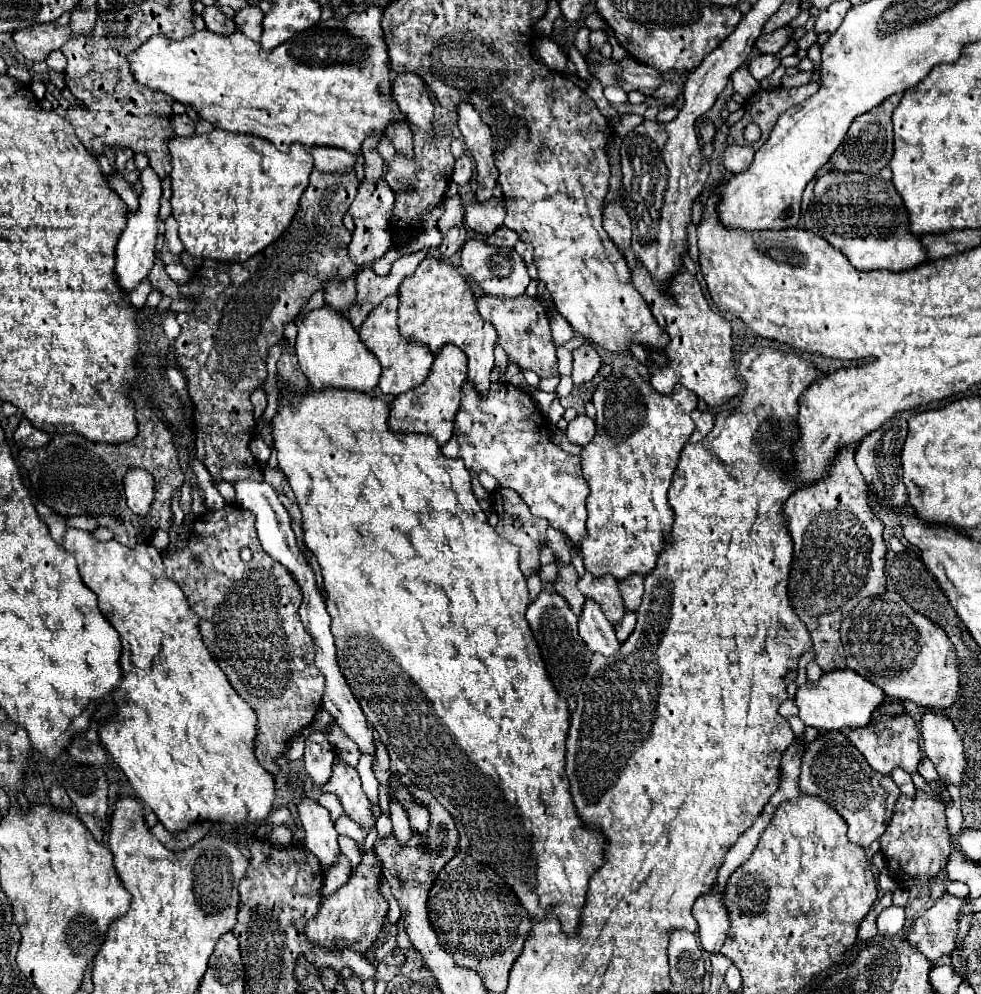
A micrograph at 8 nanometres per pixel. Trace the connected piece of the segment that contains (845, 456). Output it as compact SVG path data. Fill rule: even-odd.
M848 447L840 451L830 475L808 489L792 493L782 509L788 533L794 539L788 581L788 597L794 603L792 609L810 633L816 663L822 671L842 669L846 661L840 643L842 619L864 597L886 591L884 525L868 505L868 485L856 467L854 449Z

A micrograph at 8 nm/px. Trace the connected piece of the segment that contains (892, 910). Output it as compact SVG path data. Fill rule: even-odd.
M896 905L886 907L878 915L876 925L878 925L878 933L880 935L896 935L904 927L904 909L902 907L896 907Z

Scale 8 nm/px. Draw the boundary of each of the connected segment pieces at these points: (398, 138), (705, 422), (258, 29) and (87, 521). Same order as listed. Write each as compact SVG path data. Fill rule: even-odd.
M390 127L388 137L392 139L396 151L408 159L414 157L414 147L412 147L412 131L406 131L406 127Z
M698 409L692 411L692 421L694 421L694 425L696 425L696 431L694 431L694 433L706 435L706 433L710 433L712 427L714 427L714 415L708 413L708 411L698 411Z
M246 5L242 11L238 11L234 15L234 23L240 33L250 37L252 41L258 41L260 33L262 33L262 17L264 17L264 13L260 11L260 7Z
M64 517L68 521L68 525L84 529L84 531L94 531L98 527L98 523L94 523L90 517Z

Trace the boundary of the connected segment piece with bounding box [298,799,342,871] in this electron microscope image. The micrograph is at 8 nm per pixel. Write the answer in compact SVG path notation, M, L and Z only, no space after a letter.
M304 799L298 805L298 819L306 833L306 849L318 857L324 871L332 869L342 851L330 813L314 799Z

